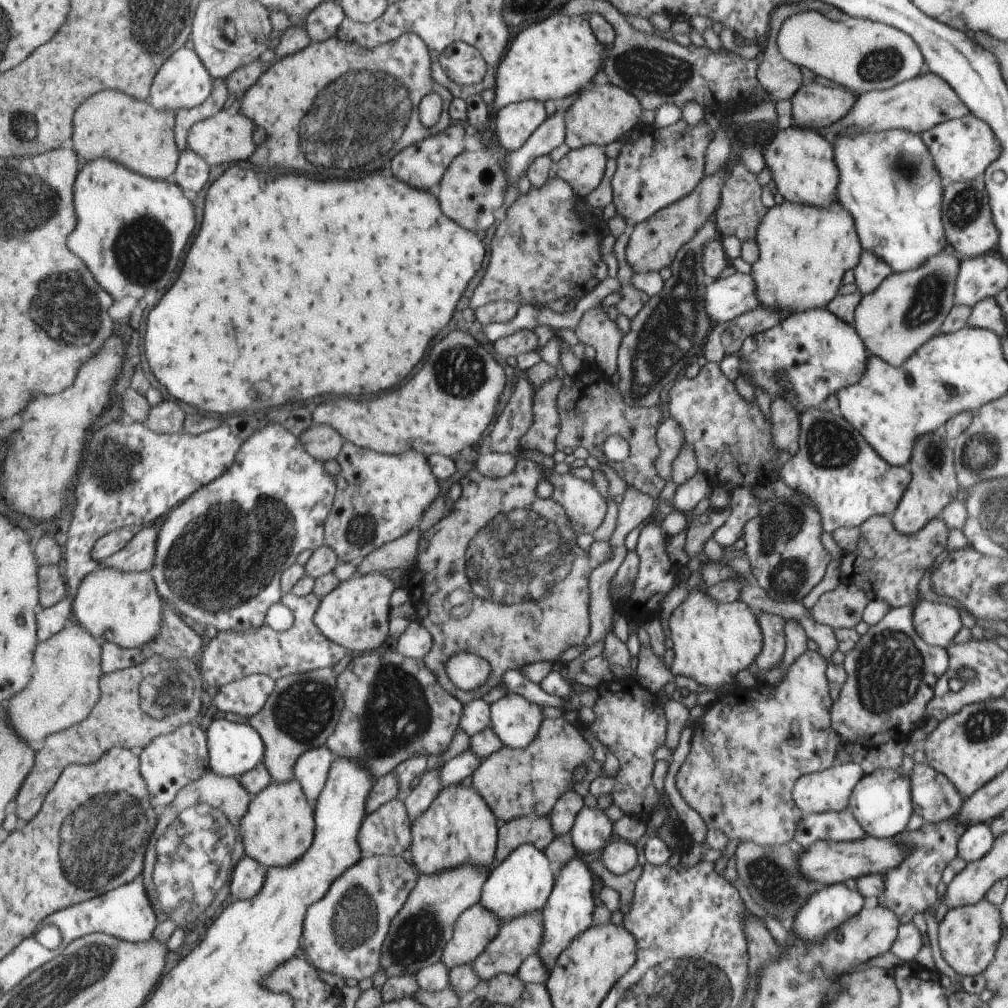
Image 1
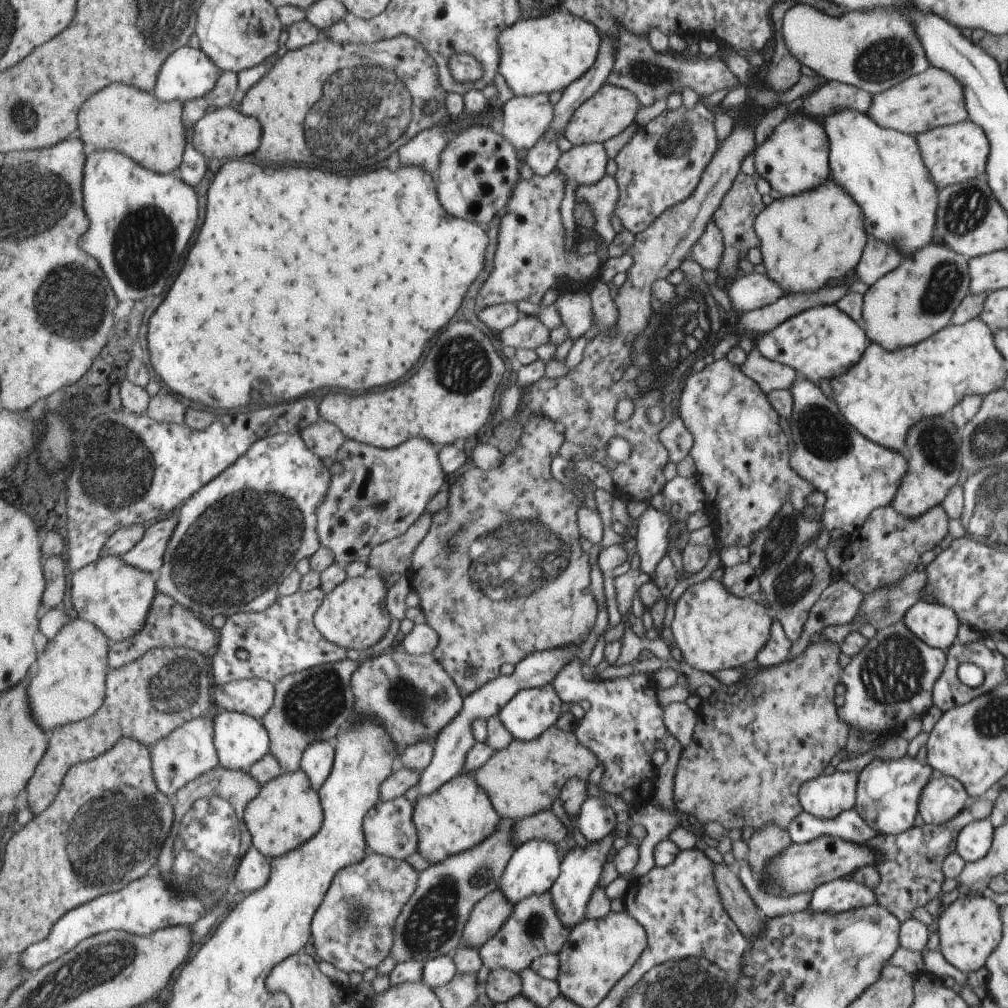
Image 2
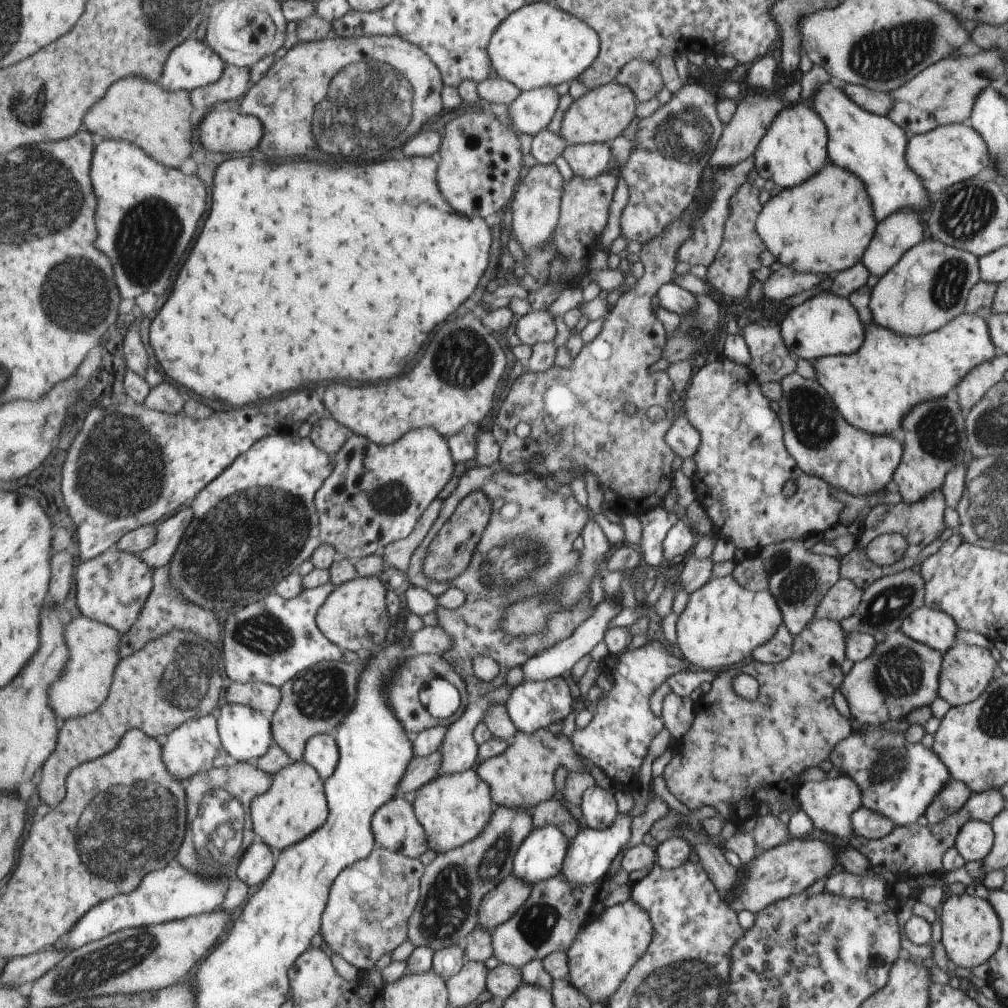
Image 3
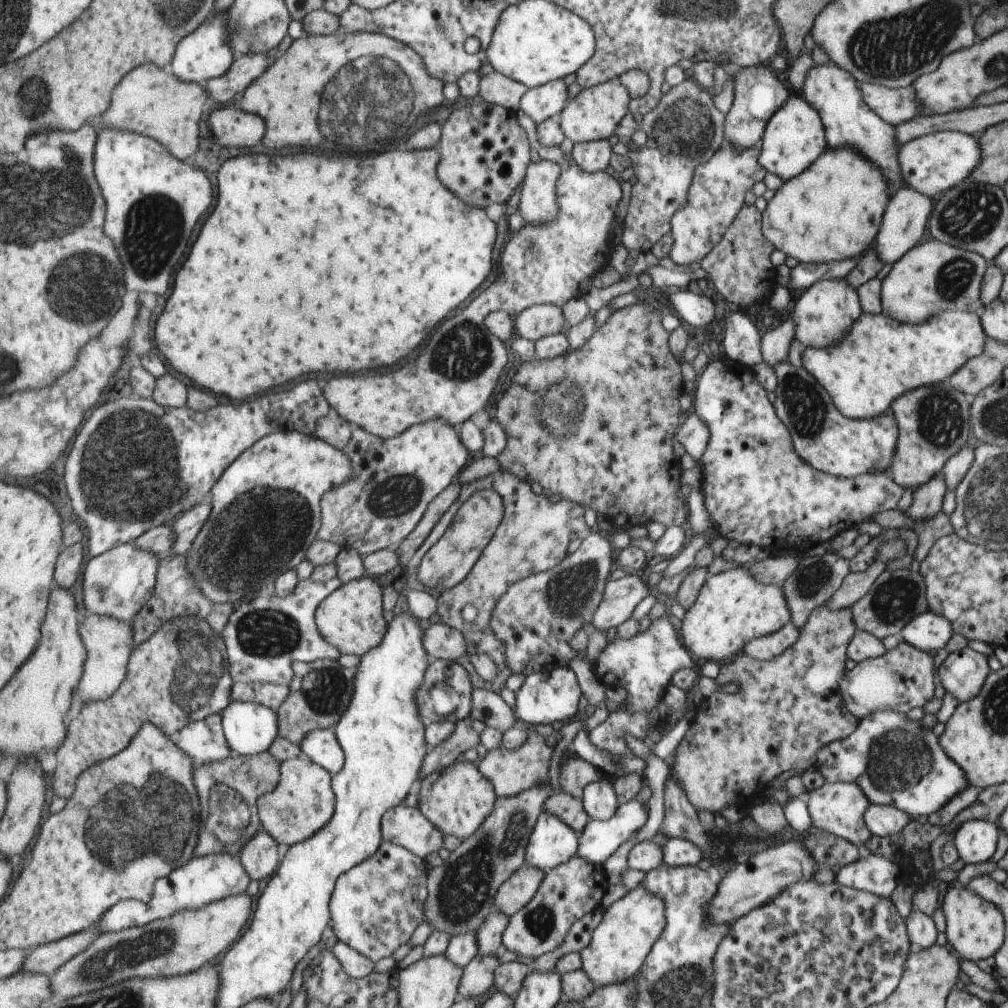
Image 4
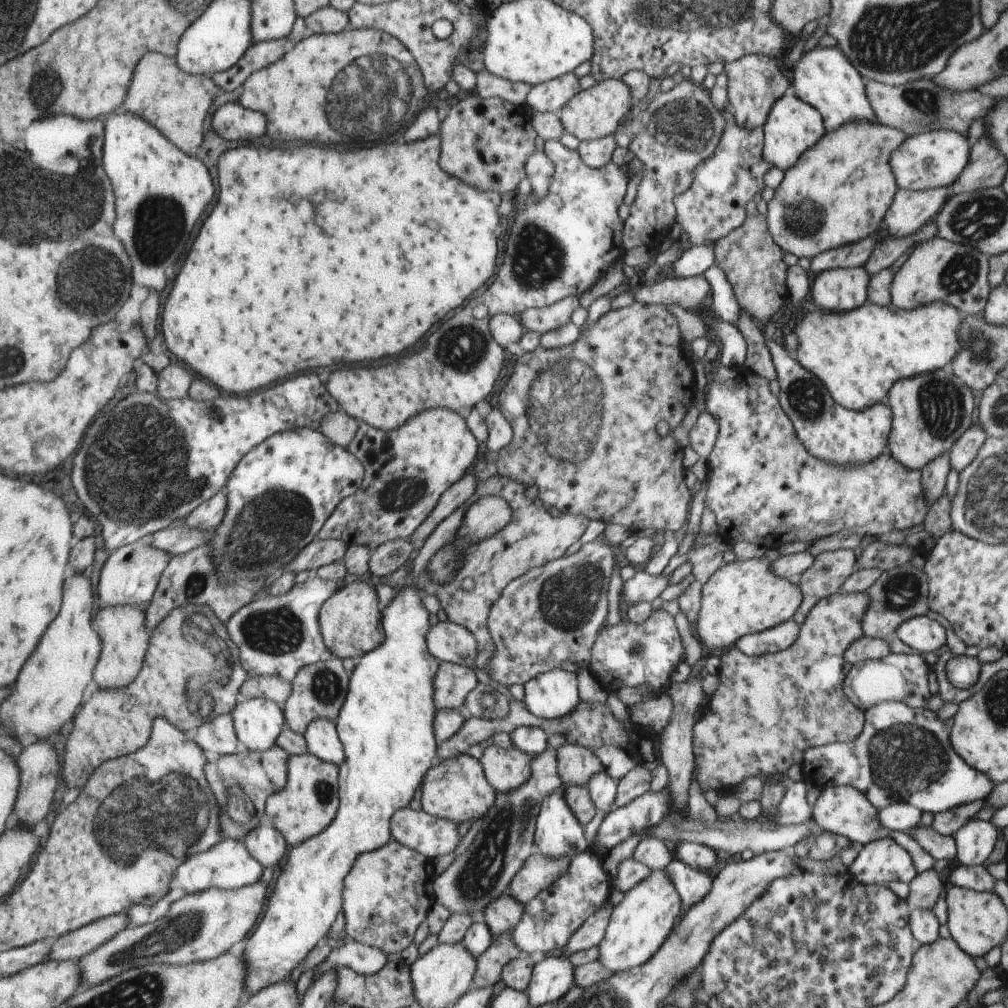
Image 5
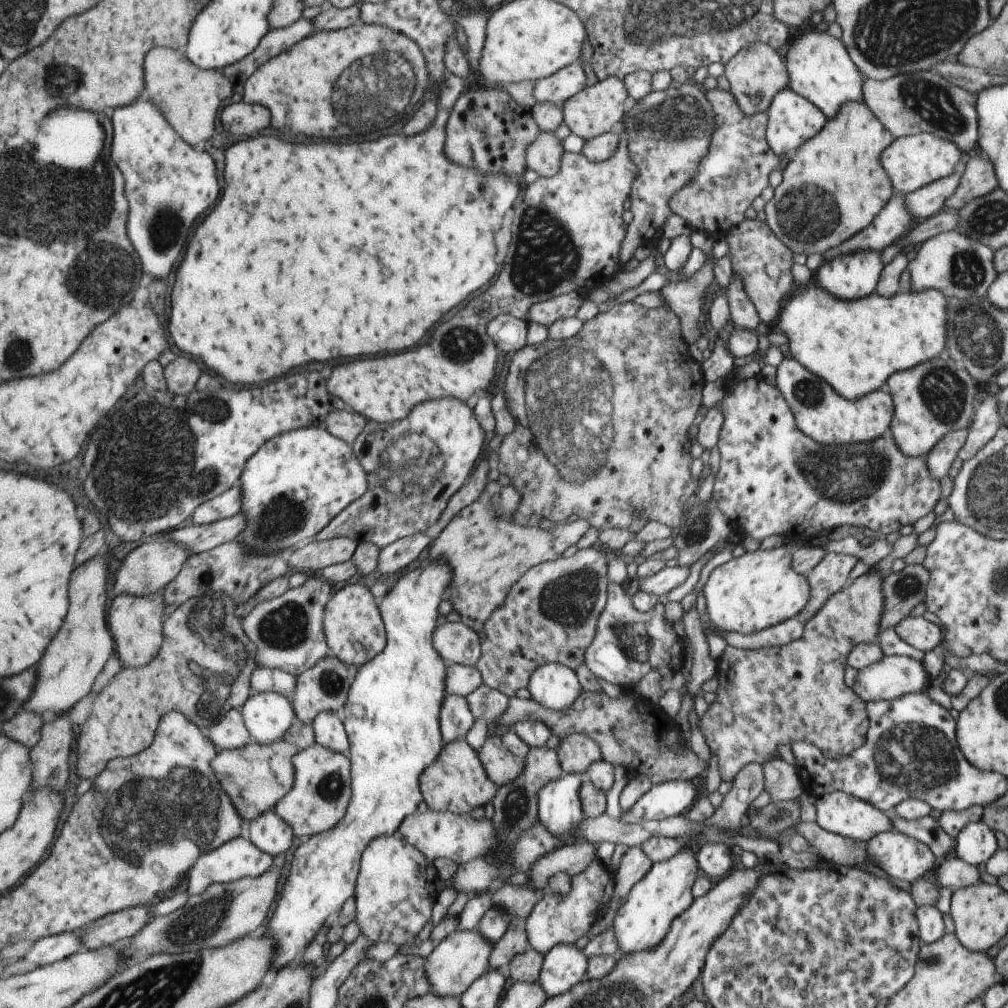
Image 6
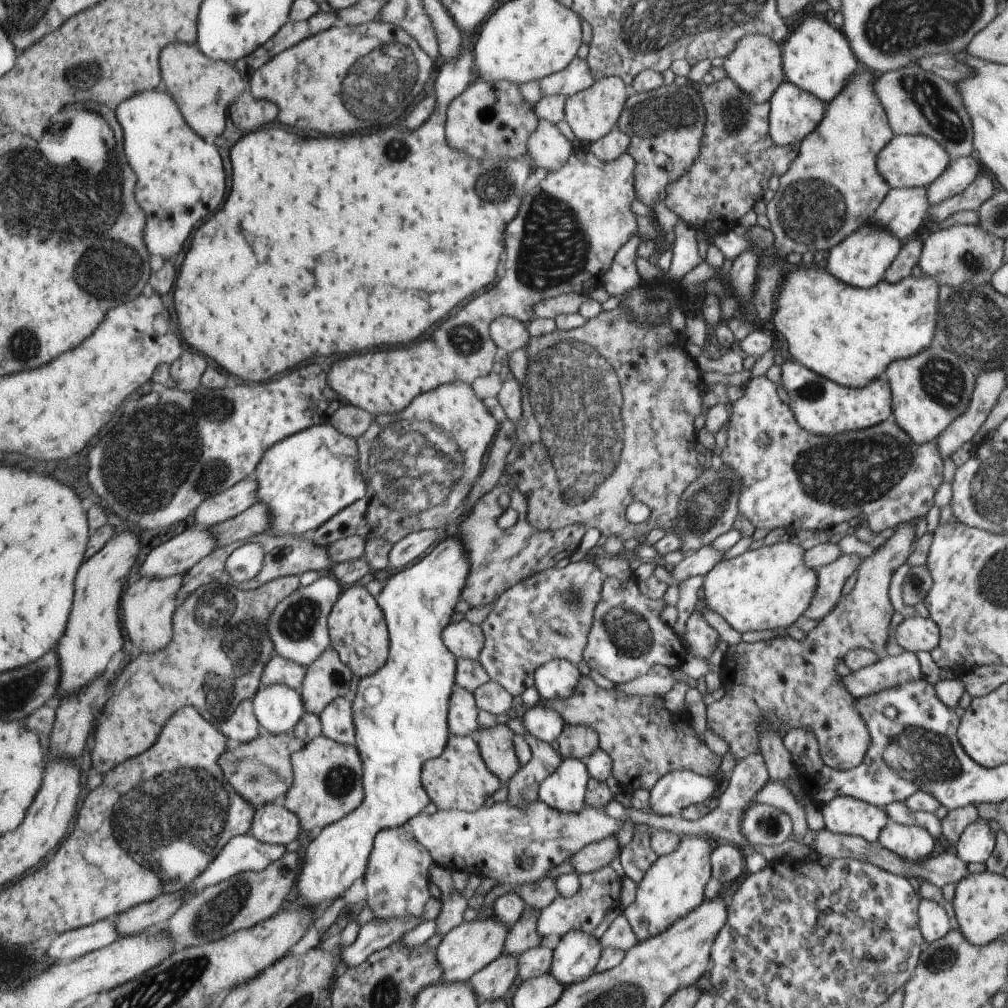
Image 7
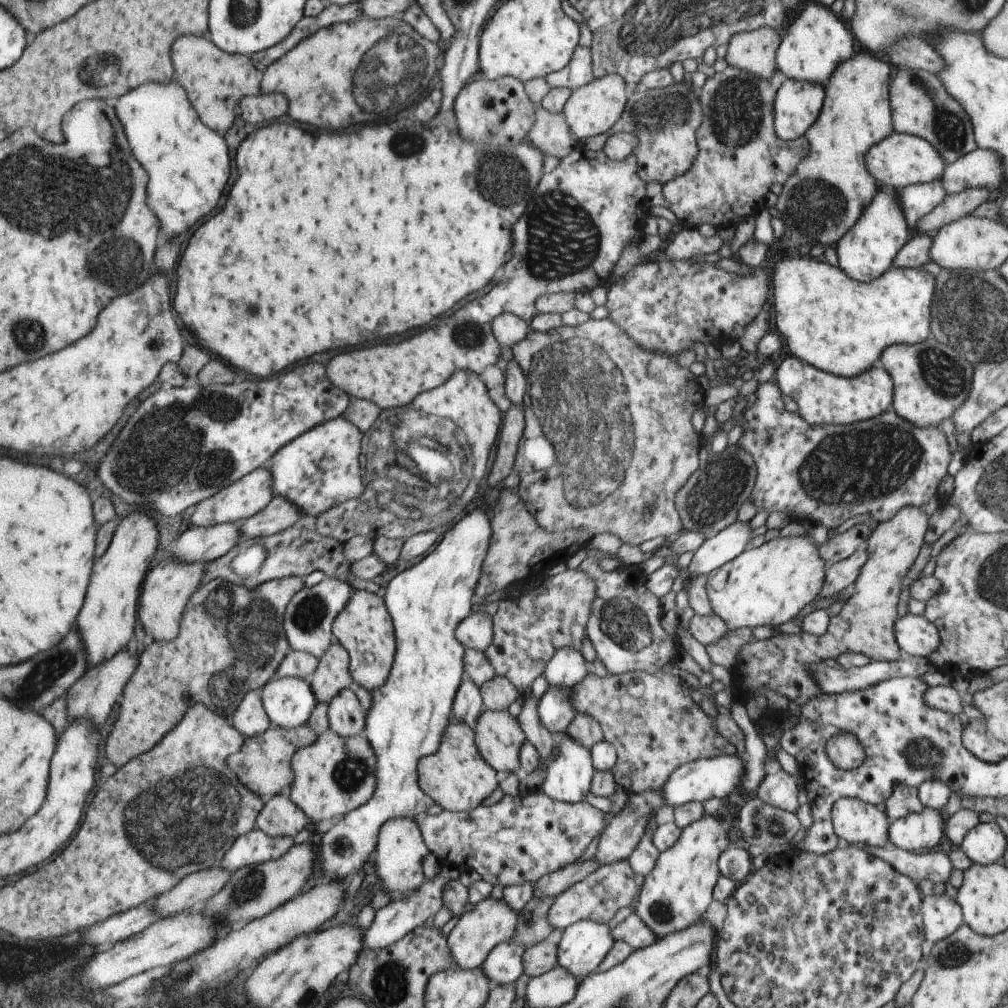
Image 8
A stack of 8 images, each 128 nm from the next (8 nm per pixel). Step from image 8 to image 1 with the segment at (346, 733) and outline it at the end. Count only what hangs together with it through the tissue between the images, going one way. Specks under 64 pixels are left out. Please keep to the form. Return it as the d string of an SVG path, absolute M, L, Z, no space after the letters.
M322 746L309 750L298 761L296 776L315 807L329 783L329 776L336 760L337 755L333 749Z

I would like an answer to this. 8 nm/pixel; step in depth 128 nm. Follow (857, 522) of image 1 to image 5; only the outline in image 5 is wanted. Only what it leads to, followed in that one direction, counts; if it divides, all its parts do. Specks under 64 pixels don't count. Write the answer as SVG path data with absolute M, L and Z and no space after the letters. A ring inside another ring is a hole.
M713 265L701 275L709 284L712 290L712 310L719 320L736 325L743 312L738 305L736 296L732 291L732 286L728 283L724 272ZM774 340L766 341L765 346L771 353L777 373L782 408L810 454L825 464L843 470L860 467L885 454L884 450L889 446L888 434L892 431L891 406L882 402L862 411L843 408L833 402L833 396L820 378L805 369L784 346Z

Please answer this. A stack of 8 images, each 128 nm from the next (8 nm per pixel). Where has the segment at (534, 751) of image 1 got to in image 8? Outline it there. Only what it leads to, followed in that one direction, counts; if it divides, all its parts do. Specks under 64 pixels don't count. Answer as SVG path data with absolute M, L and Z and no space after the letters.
M485 709L480 714L477 728L477 745L481 755L498 772L521 773L521 747L524 746L524 729L507 710Z

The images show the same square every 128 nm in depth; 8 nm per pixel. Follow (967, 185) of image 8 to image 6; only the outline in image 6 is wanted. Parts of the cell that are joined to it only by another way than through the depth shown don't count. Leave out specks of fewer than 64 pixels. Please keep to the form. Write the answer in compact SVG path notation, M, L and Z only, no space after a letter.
M960 166L953 175L936 180L936 182L927 184L910 194L905 194L904 202L906 202L908 214L914 216L915 222L937 215L944 209L945 200L961 186L963 176L962 166Z

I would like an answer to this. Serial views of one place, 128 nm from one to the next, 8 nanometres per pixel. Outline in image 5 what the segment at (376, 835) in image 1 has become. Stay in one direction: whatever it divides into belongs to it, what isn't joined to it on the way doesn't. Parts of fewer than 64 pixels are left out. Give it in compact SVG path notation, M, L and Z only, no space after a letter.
M412 808L396 812L390 824L393 839L430 859L452 853L462 838L455 823Z

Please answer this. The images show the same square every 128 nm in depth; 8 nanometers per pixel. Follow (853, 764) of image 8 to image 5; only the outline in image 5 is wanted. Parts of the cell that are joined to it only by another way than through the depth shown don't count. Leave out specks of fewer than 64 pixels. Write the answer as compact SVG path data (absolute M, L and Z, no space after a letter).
M837 593L833 596L820 600L808 614L806 621L801 625L800 637L797 643L793 647L782 650L781 652L761 655L758 657L750 657L745 653L742 653L736 646L731 647L729 650L722 651L719 654L721 659L721 666L718 672L720 686L718 690L714 692L710 698L707 698L703 712L700 714L700 718L696 720L693 725L693 754L695 759L695 780L699 785L702 793L708 790L716 790L718 794L730 794L736 789L742 782L748 779L748 774L752 770L758 770L762 774L762 778L772 777L777 773L783 774L790 769L794 764L800 765L802 762L802 756L805 756L805 751L808 748L820 747L831 743L844 743L857 739L863 732L865 725L865 710L860 710L856 705L850 702L849 698L845 696L844 692L844 650L856 642L856 640L862 638L862 618L866 616L866 612L869 607L870 596L866 593Z

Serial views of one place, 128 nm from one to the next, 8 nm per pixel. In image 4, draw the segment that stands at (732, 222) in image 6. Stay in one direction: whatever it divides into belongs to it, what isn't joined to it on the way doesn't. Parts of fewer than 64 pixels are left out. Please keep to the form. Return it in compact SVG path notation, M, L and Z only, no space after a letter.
M724 140L714 156L697 164L686 206L677 210L671 218L673 246L669 257L676 265L689 266L692 262L700 262L721 241L742 210L746 193L756 182L764 180L767 171L758 162L760 151L760 145L741 150Z

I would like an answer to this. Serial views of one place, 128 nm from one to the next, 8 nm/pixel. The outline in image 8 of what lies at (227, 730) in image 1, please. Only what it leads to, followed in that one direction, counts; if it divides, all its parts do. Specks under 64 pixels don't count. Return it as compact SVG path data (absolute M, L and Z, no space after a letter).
M276 678L262 692L274 726L290 730L308 725L320 704L311 680L304 678Z

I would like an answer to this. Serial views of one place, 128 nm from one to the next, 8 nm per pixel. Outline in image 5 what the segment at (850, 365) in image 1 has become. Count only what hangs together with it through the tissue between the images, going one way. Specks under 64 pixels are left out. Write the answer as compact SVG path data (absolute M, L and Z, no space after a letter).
M864 267L820 272L812 284L809 302L828 313L846 313L868 302L870 276Z

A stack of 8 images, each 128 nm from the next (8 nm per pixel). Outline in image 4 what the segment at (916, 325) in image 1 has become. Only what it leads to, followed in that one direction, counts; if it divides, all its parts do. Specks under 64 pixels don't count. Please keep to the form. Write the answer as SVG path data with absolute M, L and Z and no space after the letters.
M936 239L922 242L904 258L897 260L882 281L882 313L892 316L902 324L922 324L938 312L950 310L980 314L984 310L984 304L980 300L980 286L987 262L977 252Z

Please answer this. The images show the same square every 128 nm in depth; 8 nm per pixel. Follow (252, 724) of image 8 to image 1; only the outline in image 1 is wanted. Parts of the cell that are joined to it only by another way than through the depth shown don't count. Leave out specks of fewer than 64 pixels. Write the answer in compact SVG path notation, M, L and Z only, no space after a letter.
M207 722L186 724L178 728L178 732L159 736L154 742L140 751L142 774L153 793L153 804L156 808L165 809L181 794L181 790L189 784L200 780L212 770L210 756L209 733L206 731Z

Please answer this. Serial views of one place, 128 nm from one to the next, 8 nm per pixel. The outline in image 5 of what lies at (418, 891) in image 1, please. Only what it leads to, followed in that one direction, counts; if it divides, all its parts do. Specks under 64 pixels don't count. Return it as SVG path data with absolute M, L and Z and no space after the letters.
M547 747L541 754L534 756L532 777L526 783L514 791L498 794L497 803L483 817L482 828L478 830L472 844L462 855L456 856L434 884L437 902L447 908L451 916L468 914L480 918L494 900L508 894L507 888L514 876L532 856L540 852L535 836L541 805L562 787L557 750Z

